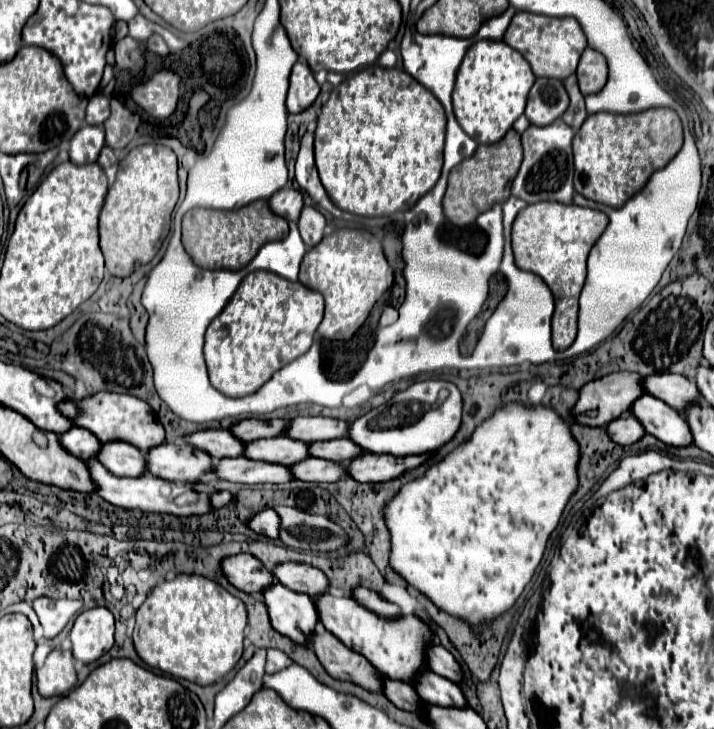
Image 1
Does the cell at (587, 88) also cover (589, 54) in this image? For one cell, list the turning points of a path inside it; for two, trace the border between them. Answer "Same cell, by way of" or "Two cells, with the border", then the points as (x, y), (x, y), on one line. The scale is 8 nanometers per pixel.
Same cell, by way of (586, 66)

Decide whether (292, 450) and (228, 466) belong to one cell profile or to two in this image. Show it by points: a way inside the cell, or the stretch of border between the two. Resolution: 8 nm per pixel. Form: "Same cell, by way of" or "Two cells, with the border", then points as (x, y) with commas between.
Two cells, with the border (242, 456), (253, 461), (266, 461), (269, 463), (278, 463), (279, 465), (284, 465), (285, 467), (289, 466)

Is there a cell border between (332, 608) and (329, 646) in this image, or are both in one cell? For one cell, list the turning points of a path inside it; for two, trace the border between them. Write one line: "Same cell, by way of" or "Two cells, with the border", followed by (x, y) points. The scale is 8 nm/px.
Two cells, with the border (319, 621), (327, 631), (330, 631), (349, 649), (365, 657), (380, 674)

